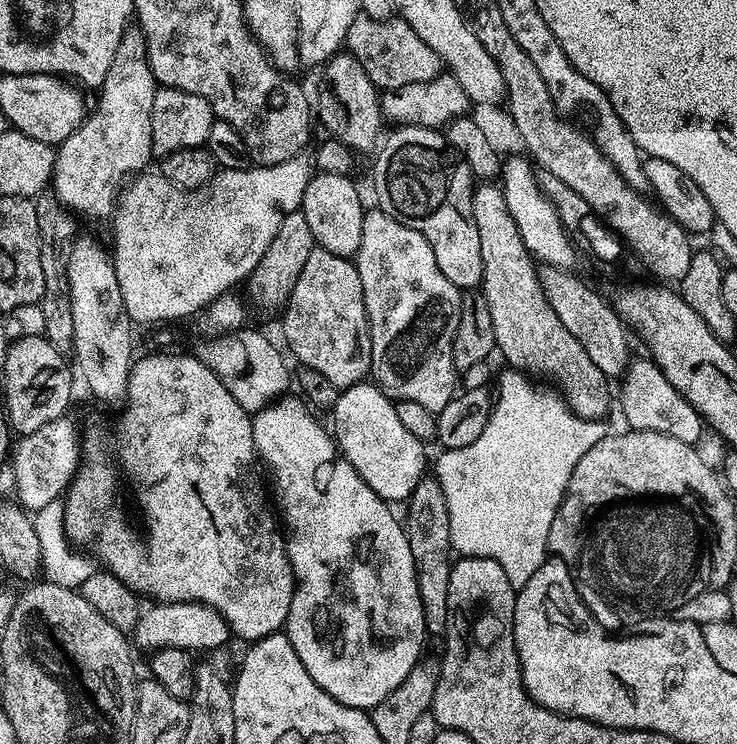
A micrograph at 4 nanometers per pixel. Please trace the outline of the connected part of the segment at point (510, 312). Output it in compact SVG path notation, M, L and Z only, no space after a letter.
M480 182L472 189L472 213L474 214L474 226L478 226L478 242L482 245L482 278L484 279L482 291L486 302L490 302L490 318L494 321L494 338L496 339L496 348L501 352L506 359L509 360L511 367L517 372L523 372L536 376L549 376L556 383L555 391L559 393L569 410L575 416L581 416L583 420L599 420L605 419L604 415L608 412L608 407L613 407L614 396L608 393L609 377L602 374L602 370L598 370L598 366L594 366L594 362L590 362L590 354L586 354L586 350L582 350L582 342L578 342L578 338L574 338L574 334L570 334L570 330L566 330L566 326L562 326L561 320L558 319L558 314L554 314L554 306L550 306L550 302L546 298L546 294L540 285L537 265L534 263L533 257L530 255L528 247L522 242L522 234L518 234L518 226L514 222L514 218L508 213L506 206L506 198L504 197L504 189L496 182Z

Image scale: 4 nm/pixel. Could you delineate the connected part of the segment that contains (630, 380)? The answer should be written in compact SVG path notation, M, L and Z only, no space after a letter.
M650 358L644 360L629 359L624 370L618 392L618 408L624 411L624 420L629 429L637 432L657 432L670 438L678 438L678 442L695 445L700 431L705 431L706 425L694 406L677 388L670 386L666 374Z

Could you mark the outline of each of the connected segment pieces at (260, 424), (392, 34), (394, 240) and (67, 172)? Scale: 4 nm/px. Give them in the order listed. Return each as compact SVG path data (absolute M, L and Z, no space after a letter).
M300 398L296 400L280 400L269 403L252 416L252 433L256 450L261 461L268 463L268 468L272 471L272 480L276 483L276 500L280 503L280 508L284 511L284 520L288 523L288 528L292 533L287 533L286 547L288 549L288 561L292 563L292 574L296 577L296 589L290 602L290 614L286 625L286 635L288 641L294 646L302 666L318 682L326 694L330 694L338 702L357 710L371 710L390 694L406 678L412 667L416 665L417 660L421 659L422 652L420 647L424 644L424 632L426 625L424 623L424 607L420 601L420 591L416 581L416 567L414 558L410 554L410 542L404 532L403 523L391 512L389 505L354 470L354 466L349 460L344 459L338 451L338 445L334 439L333 433L327 427L324 428L311 416L313 413L306 407L305 401Z
M363 14L356 16L354 22L350 22L346 48L362 62L362 70L366 70L370 82L380 90L395 90L419 80L430 80L442 68L438 54L399 18L379 20Z
M379 206L369 207L365 211L362 242L356 251L354 263L362 278L364 309L372 339L371 379L393 401L419 402L426 406L426 410L441 412L458 388L458 373L452 364L452 343L458 330L461 289L456 288L454 282L442 274L442 270L438 270L438 258L434 258L430 242L426 242L418 230L410 230L410 226L387 216Z
M129 26L122 34L122 42L118 42L114 62L110 62L110 70L106 70L104 83L99 85L100 101L97 102L96 109L93 112L91 109L86 119L78 126L78 130L74 130L74 134L70 134L70 138L63 140L55 149L56 167L52 170L50 184L57 199L65 208L76 214L93 212L96 216L111 217L113 215L114 205L118 199L116 183L123 176L131 177L133 174L143 173L149 167L148 160L153 159L150 118L154 114L154 94L157 87L146 54L144 33L139 27Z

